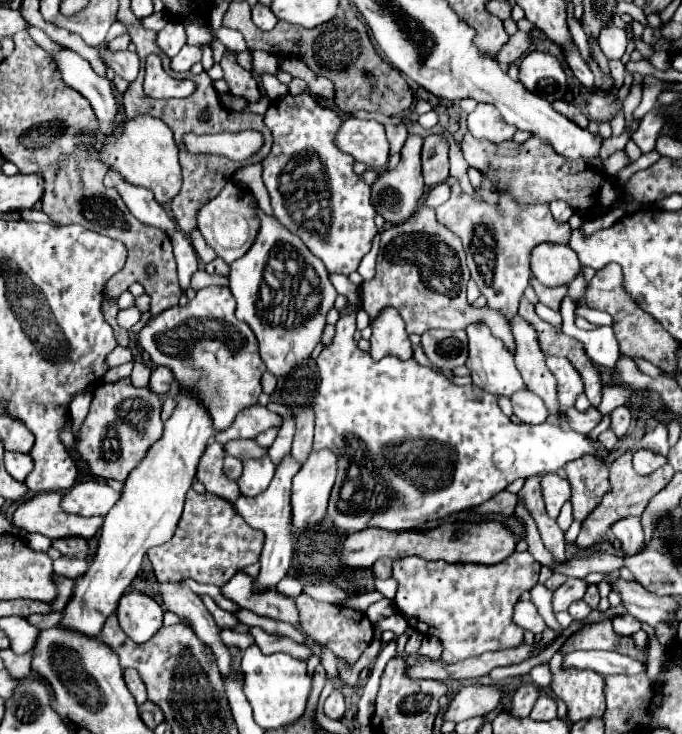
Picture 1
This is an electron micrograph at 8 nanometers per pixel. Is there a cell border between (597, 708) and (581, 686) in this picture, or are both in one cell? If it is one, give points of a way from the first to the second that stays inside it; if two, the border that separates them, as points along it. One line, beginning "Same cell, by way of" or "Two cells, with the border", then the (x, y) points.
Same cell, by way of (589, 709)

